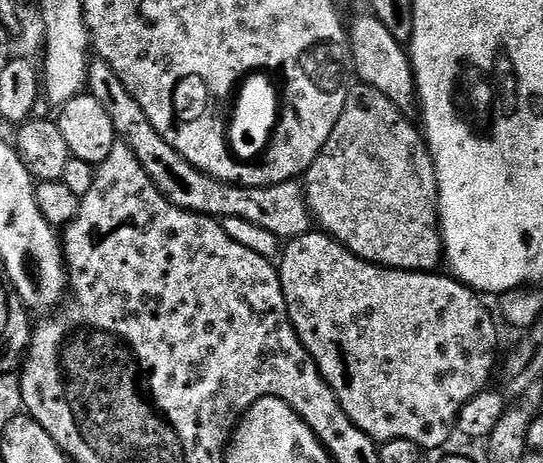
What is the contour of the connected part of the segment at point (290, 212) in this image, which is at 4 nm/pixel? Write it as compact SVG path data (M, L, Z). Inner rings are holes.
M89 60L86 89L94 99L98 99L98 103L110 117L117 138L128 145L130 151L134 151L146 175L150 175L160 194L174 207L213 219L246 219L246 223L254 223L254 227L262 227L262 231L270 231L281 239L301 237L313 228L314 218L308 212L308 200L304 198L299 180L246 187L219 181L206 175L201 169L194 168L182 155L178 155L178 151L174 151L174 147L170 147L170 143L162 139L162 135L158 135L158 131L154 131L154 127L146 119L146 111L138 107L122 79L118 79L118 75L102 60Z

